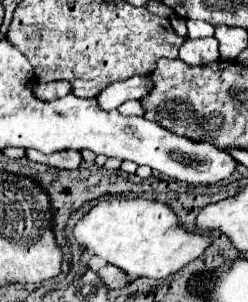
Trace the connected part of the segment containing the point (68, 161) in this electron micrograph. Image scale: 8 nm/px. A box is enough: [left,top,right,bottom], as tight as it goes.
[27,150,81,170]

